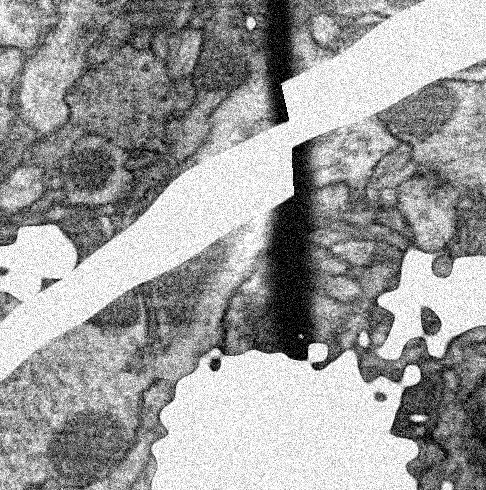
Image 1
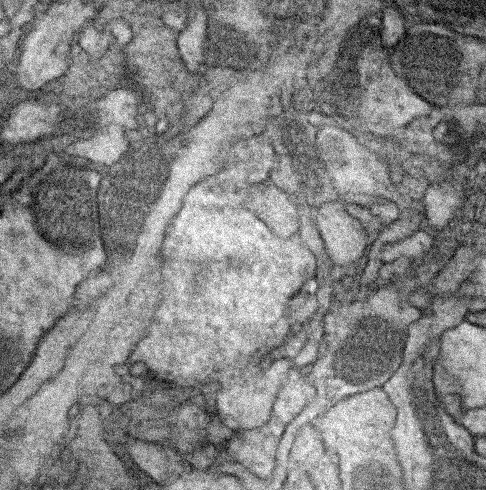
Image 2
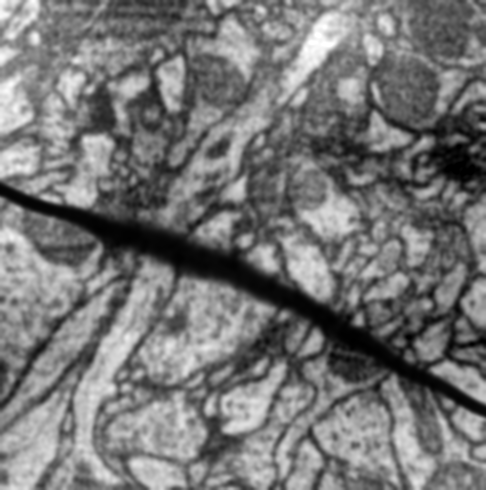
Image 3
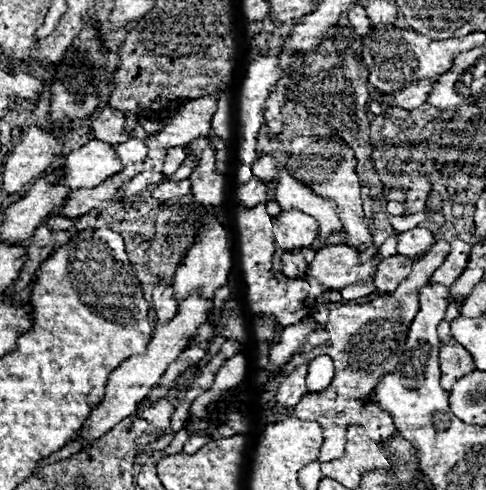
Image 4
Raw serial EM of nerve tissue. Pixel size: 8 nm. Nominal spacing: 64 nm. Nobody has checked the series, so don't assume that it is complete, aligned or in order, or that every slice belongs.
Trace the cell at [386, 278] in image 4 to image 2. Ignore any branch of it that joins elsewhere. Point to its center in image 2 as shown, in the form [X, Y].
[403, 268]

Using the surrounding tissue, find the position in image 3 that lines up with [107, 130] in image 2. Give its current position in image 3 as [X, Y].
[83, 174]

